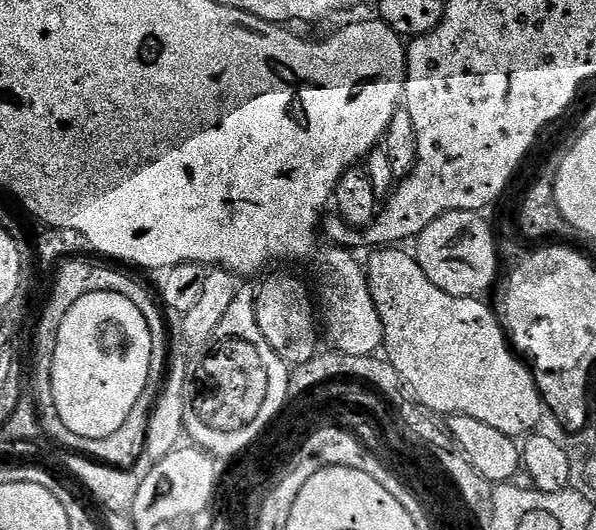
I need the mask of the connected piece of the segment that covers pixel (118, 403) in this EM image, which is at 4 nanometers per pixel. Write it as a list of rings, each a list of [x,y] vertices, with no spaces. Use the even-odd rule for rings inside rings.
[[[108,290],[79,298],[59,326],[51,370],[55,410],[59,410],[63,426],[83,438],[98,440],[115,434],[139,402],[139,394],[147,386],[147,370],[151,370],[151,330],[147,330],[147,318],[139,314],[139,306]]]

